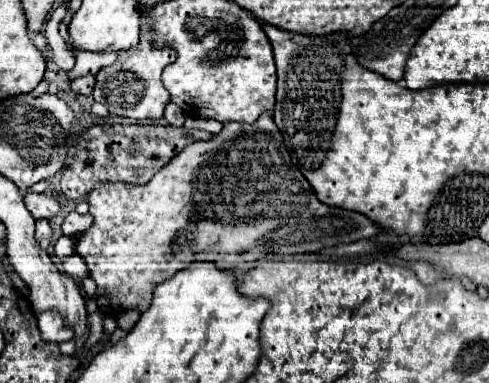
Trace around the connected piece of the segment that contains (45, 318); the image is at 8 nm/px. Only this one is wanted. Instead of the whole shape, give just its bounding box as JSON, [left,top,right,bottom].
[38,310,70,344]

